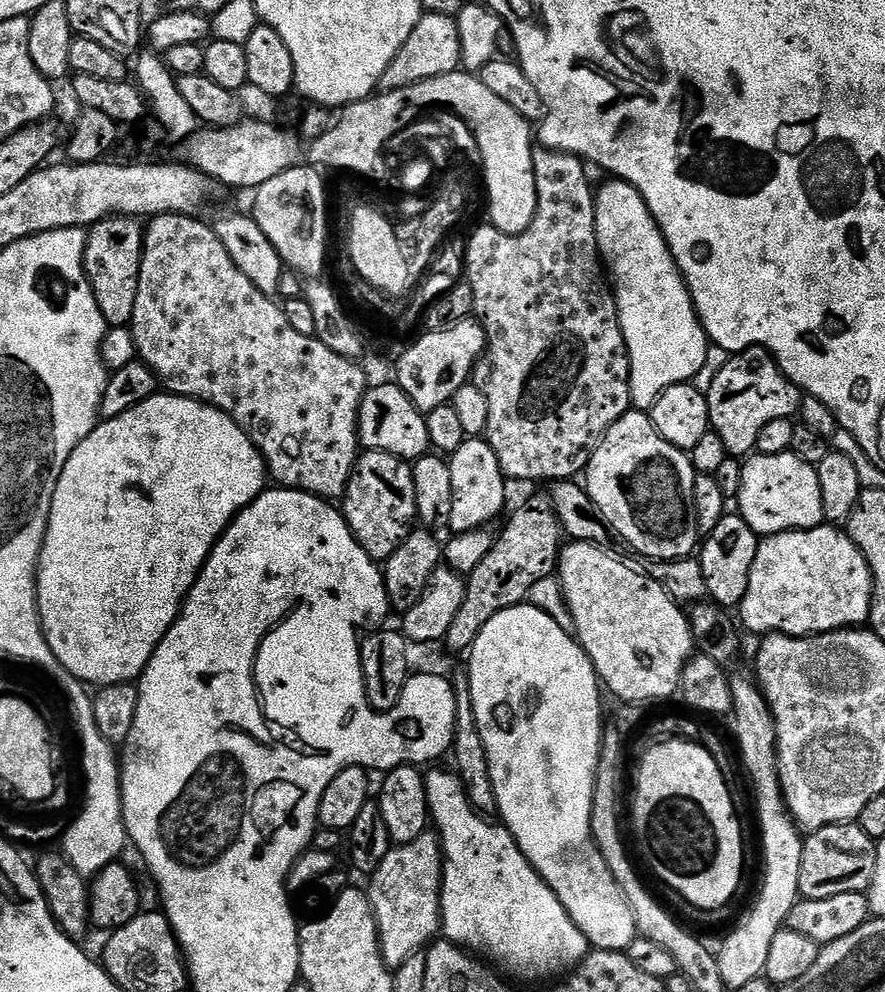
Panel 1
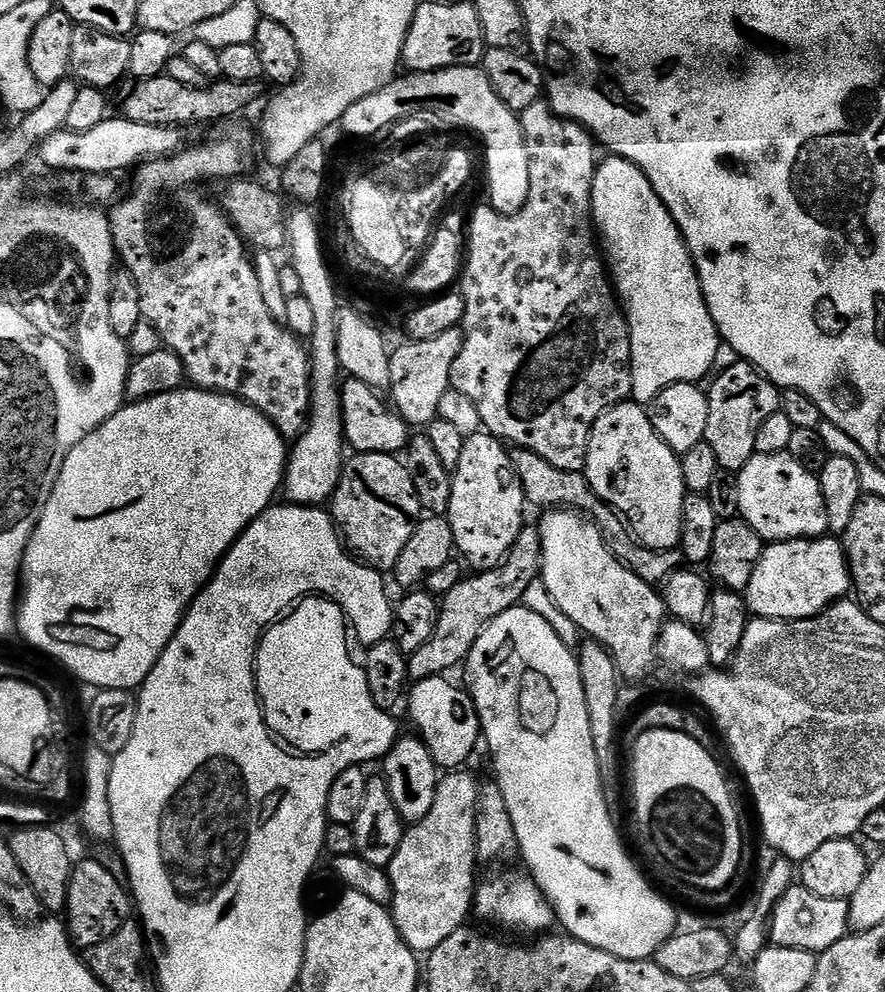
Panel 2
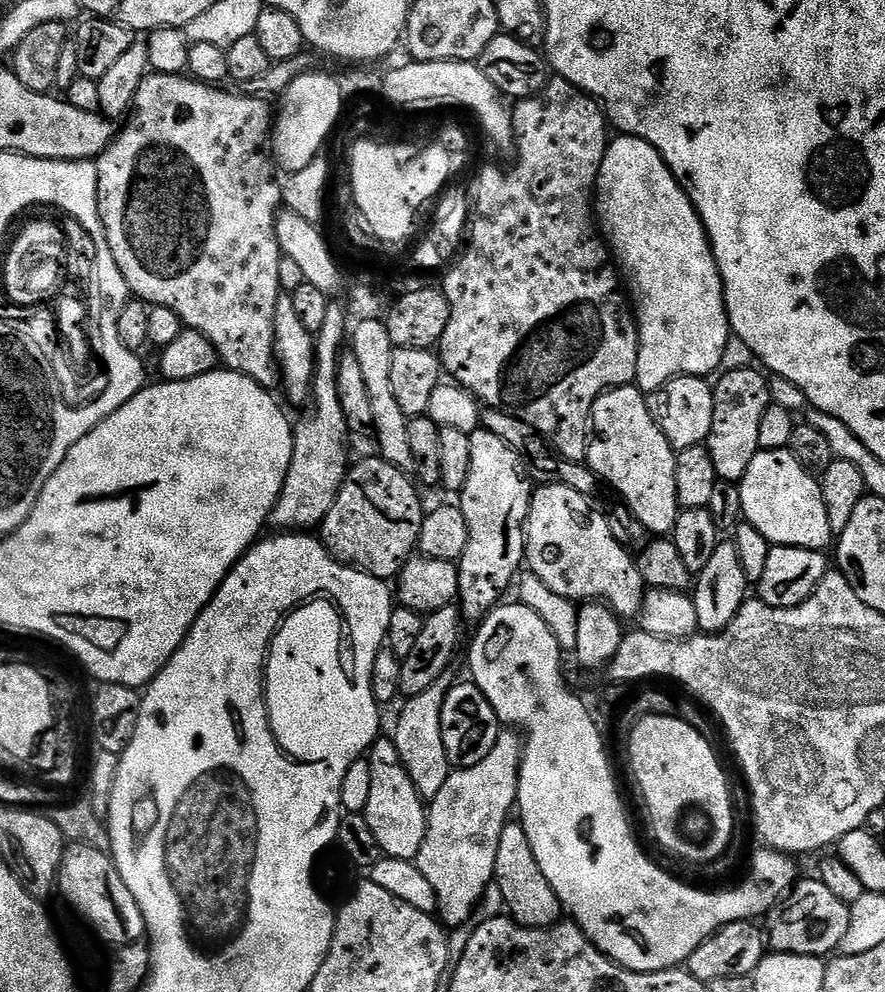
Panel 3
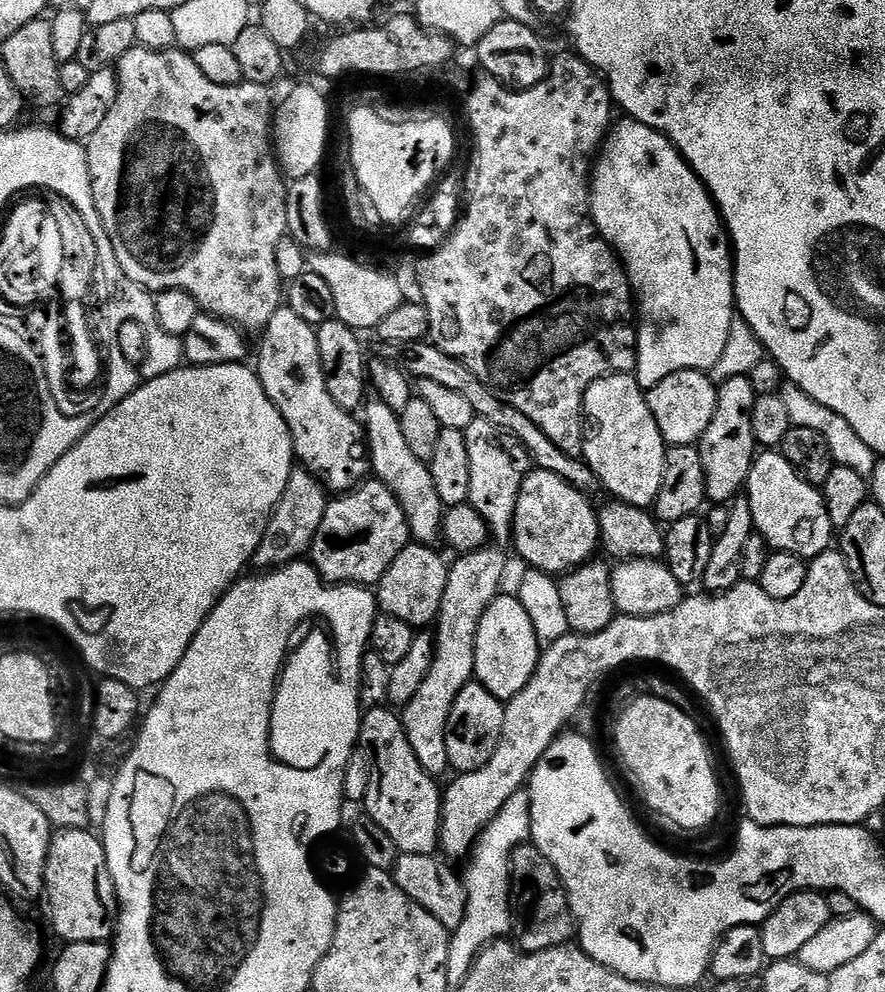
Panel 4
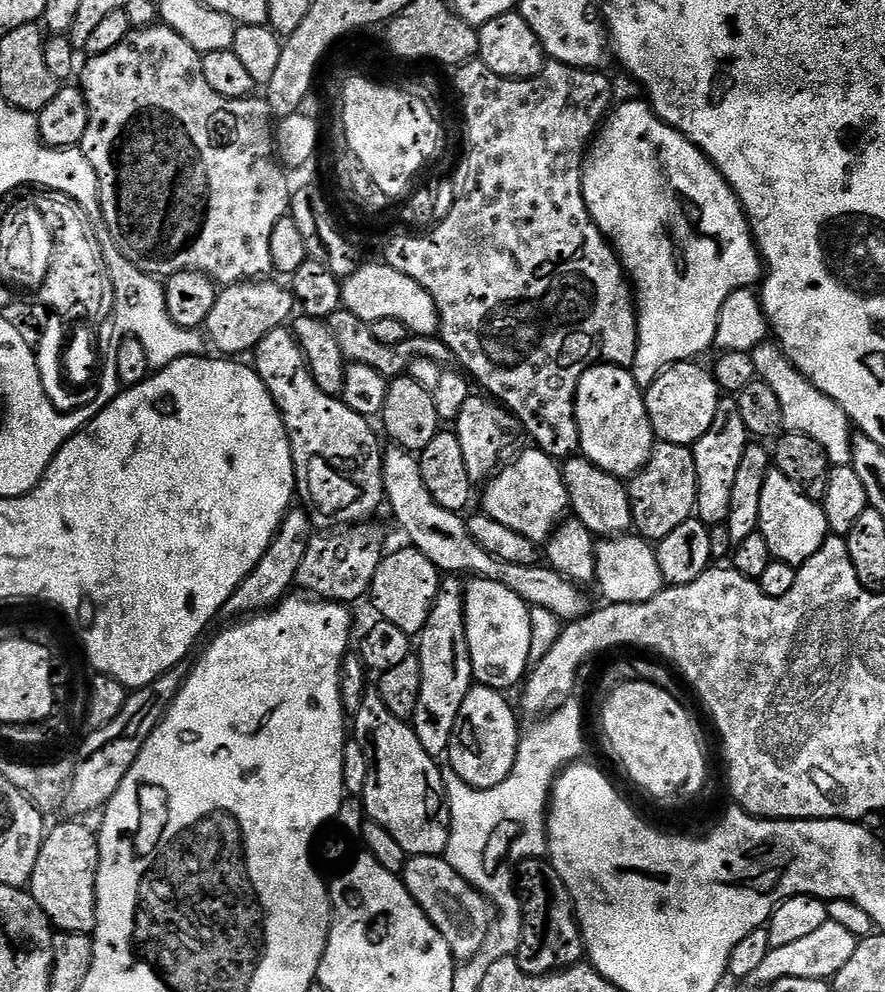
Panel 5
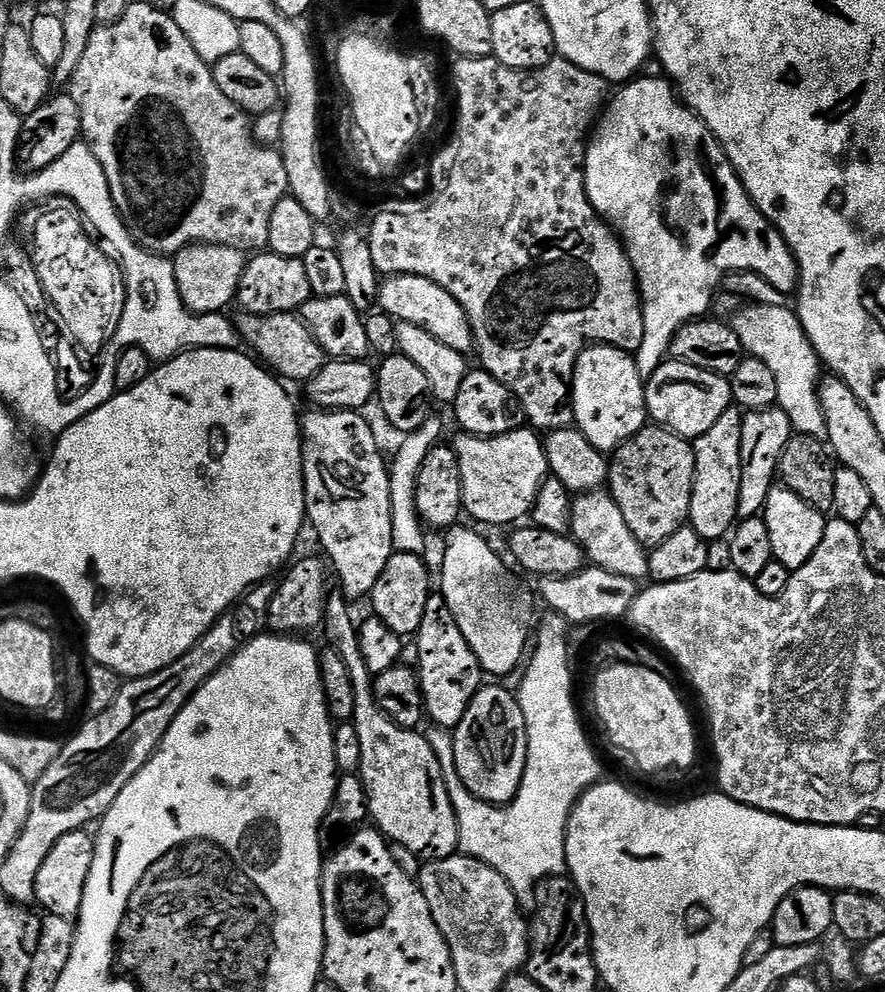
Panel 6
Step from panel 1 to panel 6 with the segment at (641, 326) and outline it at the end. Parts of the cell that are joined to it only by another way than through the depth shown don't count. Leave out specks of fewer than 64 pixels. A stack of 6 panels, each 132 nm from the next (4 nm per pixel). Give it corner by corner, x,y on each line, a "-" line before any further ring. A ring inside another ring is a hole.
636,78
625,83
617,91
621,92
613,100
611,97
610,103
603,109
588,141
588,153
584,159
584,181
594,210
622,241
628,253
628,261
632,263
632,268
636,271
636,283
640,290
640,299
644,309
644,333
642,334
642,346
635,352
634,359
640,375
647,378
653,376
659,370
660,365
665,363
668,356
668,347
674,336
678,334
678,330
682,330
692,320
698,320
709,315
714,304
714,293
721,287
719,284
723,282
724,276
730,275
731,272
753,272
754,275
761,276
774,291
791,297
796,291
800,271
796,268
796,260
793,259
792,252
789,251
788,244
785,243
780,231
768,223
768,219
756,209
756,203
748,197
744,183
736,175
734,166
728,161
728,156
722,150
720,143
712,137
712,131
703,124
695,112
684,104
675,87
667,79
640,79

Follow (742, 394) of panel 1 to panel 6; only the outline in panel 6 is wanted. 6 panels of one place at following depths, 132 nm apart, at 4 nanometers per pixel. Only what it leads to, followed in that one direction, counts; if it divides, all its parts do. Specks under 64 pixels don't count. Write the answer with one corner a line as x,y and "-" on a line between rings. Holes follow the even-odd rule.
735,406
727,408
722,414
722,418
718,418
718,422
714,422
714,426
710,426
710,430
706,430
706,434
702,434
692,444
696,465
694,466
694,490
690,498
688,524
702,539
709,542
725,539
738,520
738,490
742,486
743,421
744,416
741,409

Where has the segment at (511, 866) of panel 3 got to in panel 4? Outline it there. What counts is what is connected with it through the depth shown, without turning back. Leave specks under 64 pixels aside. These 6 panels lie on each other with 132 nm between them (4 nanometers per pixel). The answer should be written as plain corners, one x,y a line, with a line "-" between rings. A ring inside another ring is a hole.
531,842
519,844
512,852
510,899
518,913
518,947
524,952
541,952
569,943
577,935
578,925
568,905
568,891
554,866

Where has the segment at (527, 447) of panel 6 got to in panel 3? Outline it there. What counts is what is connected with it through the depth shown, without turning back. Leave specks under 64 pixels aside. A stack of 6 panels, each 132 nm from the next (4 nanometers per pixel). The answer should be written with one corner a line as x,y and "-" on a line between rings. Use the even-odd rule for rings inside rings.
545,484
537,487
528,507
528,517
524,523
524,555
527,567
554,594
562,594
573,602
599,602
608,605
621,618
639,617
644,601
646,585
642,574
636,569
633,553
628,553
616,541
608,520
592,505
593,501
565,484

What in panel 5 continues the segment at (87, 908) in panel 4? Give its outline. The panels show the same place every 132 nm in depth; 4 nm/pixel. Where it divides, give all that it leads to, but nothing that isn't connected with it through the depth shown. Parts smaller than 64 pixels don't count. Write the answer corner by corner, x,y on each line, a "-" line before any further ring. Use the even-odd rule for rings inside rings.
78,822
56,824
47,829
38,862
34,862
34,874
30,891
50,918
53,929
65,932
95,933
96,883
100,842
97,833
86,830

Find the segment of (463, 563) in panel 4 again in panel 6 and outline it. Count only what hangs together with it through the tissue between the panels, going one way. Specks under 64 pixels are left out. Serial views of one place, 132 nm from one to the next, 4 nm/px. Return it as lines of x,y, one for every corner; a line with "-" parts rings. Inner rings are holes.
433,594
430,602
426,602
426,614
422,617
422,626
420,631
414,637
414,647
418,650
418,675
420,677
420,689
424,695
424,710
427,719
435,727
445,730
454,730
458,722
468,709
468,703
475,698
477,692
482,687
482,669
474,650
462,638
462,630
458,630
458,622
454,620
454,614
450,614
450,606
446,606
444,597
439,594

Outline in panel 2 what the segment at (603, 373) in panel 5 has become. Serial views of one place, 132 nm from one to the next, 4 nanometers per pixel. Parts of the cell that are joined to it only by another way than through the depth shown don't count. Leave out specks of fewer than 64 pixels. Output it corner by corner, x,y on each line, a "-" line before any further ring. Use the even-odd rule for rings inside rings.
615,404
596,419
588,439
583,473
594,494
622,517
631,535
645,548
665,552
679,545
686,495
680,456
650,426
645,405

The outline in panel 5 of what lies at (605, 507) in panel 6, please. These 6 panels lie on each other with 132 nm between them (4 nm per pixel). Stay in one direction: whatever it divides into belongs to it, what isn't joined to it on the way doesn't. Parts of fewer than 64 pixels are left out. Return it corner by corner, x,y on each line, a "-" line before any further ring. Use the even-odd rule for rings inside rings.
639,534
604,538
596,546
596,582
603,598
610,604
641,604
650,602
666,585
658,570
656,549

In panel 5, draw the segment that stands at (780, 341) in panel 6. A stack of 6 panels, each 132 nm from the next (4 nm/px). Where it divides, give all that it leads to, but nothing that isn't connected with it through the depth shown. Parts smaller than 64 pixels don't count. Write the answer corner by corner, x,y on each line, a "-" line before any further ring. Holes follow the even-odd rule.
775,342
762,343
751,354
757,377
766,381
770,390
774,390
774,395
782,406
784,428
789,432
806,434
810,438
814,438
814,442
818,442
818,446
822,446
822,450
826,450
829,465
851,465
854,425
842,410
842,406
838,406
838,402
834,402
834,398
822,394
822,390
818,390
816,384
811,384
792,365
788,360
788,355
782,351
779,344

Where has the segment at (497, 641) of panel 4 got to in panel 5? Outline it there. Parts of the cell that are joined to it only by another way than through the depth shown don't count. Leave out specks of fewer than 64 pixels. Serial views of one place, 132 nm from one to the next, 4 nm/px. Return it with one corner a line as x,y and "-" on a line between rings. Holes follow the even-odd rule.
469,581
464,584
464,621
473,677
484,686
519,685
530,668
530,606
502,582

